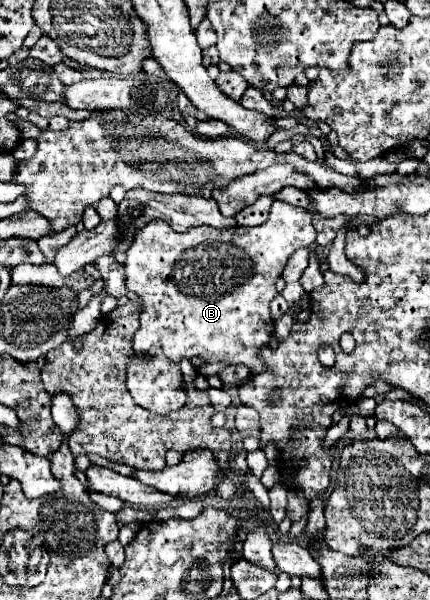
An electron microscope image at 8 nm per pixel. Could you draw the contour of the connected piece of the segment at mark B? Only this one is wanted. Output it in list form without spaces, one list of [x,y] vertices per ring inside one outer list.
[[[275,200],[271,206],[269,220],[255,228],[211,228],[197,226],[185,234],[175,232],[163,220],[153,220],[141,228],[127,250],[125,274],[127,290],[135,292],[143,300],[141,326],[133,336],[133,360],[127,366],[127,390],[133,400],[155,412],[169,414],[179,410],[187,402],[183,377],[179,374],[179,362],[183,358],[205,356],[207,362],[225,360],[229,364],[243,364],[253,374],[263,370],[263,360],[259,360],[259,348],[267,346],[273,334],[273,320],[269,314],[271,300],[279,294],[275,290],[275,280],[281,276],[289,256],[315,240],[315,228],[311,224],[311,214],[303,208],[289,206]]]

